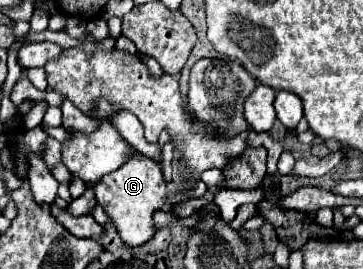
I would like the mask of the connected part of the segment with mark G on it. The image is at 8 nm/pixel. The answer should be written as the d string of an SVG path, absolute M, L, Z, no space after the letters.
M132 149L132 155L126 157L126 163L120 169L104 175L98 183L92 185L92 189L94 189L98 205L110 215L110 219L118 227L122 241L132 247L146 243L156 233L154 223L152 223L154 211L158 211L158 209L168 211L168 205L164 203L168 189L162 179L160 165L134 149Z

